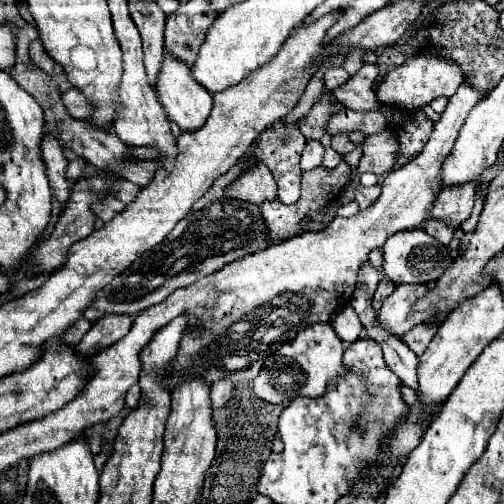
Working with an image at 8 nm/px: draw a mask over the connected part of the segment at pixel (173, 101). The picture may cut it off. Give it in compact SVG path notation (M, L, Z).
M165 52L163 56L163 64L161 64L161 72L157 76L157 84L155 84L155 90L157 90L157 96L159 96L159 102L163 104L165 112L169 114L169 118L173 122L177 122L177 126L181 130L195 130L195 128L201 128L211 112L211 106L213 106L213 96L209 90L205 90L195 78L193 78L193 72L191 72L191 66L179 58L175 58L173 54Z

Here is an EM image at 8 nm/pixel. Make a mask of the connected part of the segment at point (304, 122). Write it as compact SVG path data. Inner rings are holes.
M325 88L321 100L313 106L313 110L311 110L305 118L299 120L299 128L301 128L301 132L303 132L303 136L305 136L307 140L319 140L319 138L325 134L325 126L327 126L327 122L329 122L329 116L331 116L333 112L339 112L337 104L331 104L331 102L327 100L327 92L329 92L329 90Z

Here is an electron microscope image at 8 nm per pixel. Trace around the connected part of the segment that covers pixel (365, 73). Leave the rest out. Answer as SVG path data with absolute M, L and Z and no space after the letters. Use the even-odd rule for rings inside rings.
M363 62L361 70L345 84L335 88L335 98L347 108L355 110L379 110L381 104L373 94L373 80L379 76L379 66Z

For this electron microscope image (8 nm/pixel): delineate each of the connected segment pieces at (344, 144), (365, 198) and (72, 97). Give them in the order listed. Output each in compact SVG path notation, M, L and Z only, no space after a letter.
M335 134L333 142L331 142L331 148L337 150L339 154L347 154L355 148L355 144L349 140L349 134Z
M359 184L359 186L355 188L355 200L359 202L359 208L367 208L367 204L373 202L373 200L379 196L379 192L381 192L381 186L379 186L379 184L369 186L369 188L365 188L365 186Z
M79 88L67 90L63 94L63 104L65 104L69 116L73 116L73 118L89 118L93 112L91 100Z

